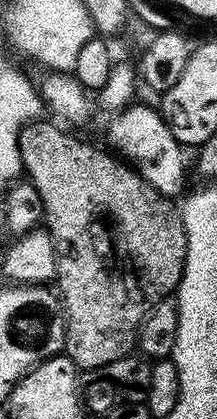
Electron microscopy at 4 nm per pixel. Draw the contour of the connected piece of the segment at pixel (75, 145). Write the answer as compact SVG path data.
M35 121L25 125L20 133L20 153L23 163L23 170L27 178L40 195L42 201L42 223L46 230L52 234L54 241L54 253L56 254L56 278L54 280L55 290L62 304L62 314L64 316L64 349L63 354L71 359L77 369L104 369L110 361L118 361L129 354L128 351L137 346L136 333L140 330L140 322L150 313L158 301L169 298L180 285L180 278L184 276L184 262L188 252L188 242L186 241L186 229L184 228L184 216L181 208L177 206L171 198L164 196L154 185L146 182L140 172L133 169L127 162L121 161L115 154L107 155L104 151L99 151L92 143L87 143L84 139L79 139L76 135L71 135L63 126L55 122L42 123Z

